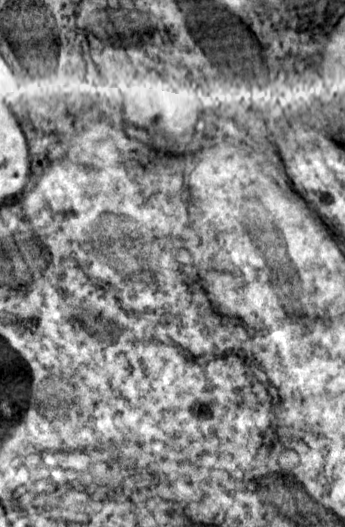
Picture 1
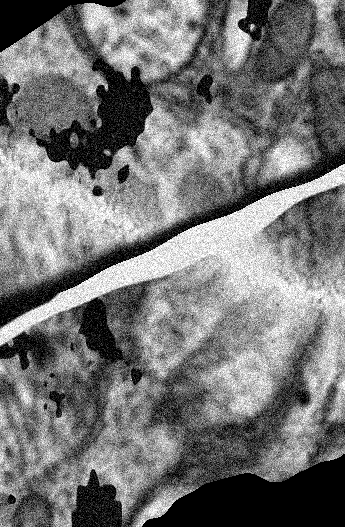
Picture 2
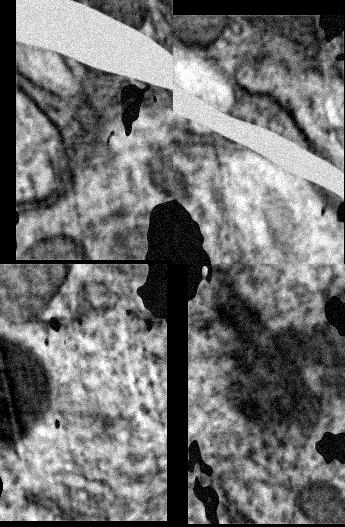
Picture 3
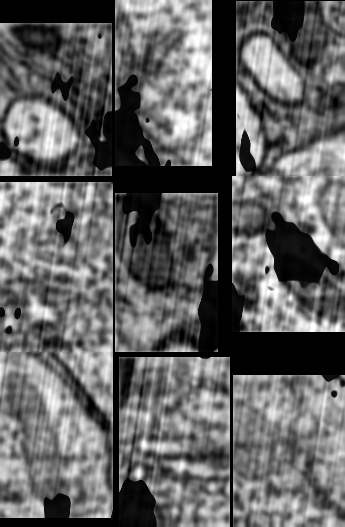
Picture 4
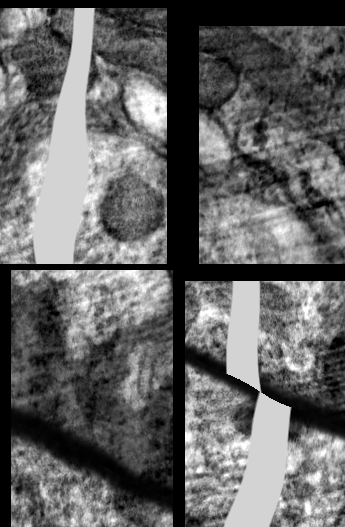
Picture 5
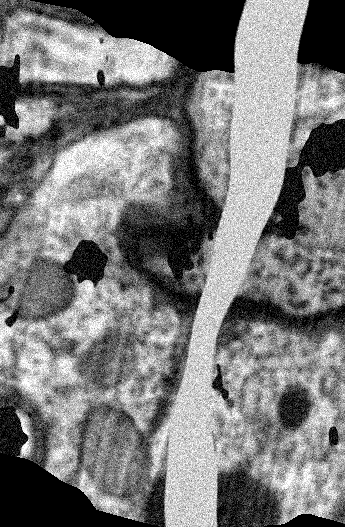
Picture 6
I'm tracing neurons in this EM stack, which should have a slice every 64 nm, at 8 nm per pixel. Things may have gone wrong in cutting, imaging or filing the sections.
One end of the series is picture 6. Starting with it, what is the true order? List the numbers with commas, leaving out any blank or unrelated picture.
6, 5, 3, 2, 1, 4

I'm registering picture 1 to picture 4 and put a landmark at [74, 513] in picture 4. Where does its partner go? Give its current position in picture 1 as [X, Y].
[323, 345]

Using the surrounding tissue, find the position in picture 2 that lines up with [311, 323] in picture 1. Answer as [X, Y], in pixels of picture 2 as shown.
[169, 407]

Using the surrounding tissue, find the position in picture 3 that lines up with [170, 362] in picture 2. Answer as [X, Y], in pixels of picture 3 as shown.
[316, 305]

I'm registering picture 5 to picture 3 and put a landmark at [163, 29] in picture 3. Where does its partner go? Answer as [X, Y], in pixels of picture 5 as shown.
[112, 90]

